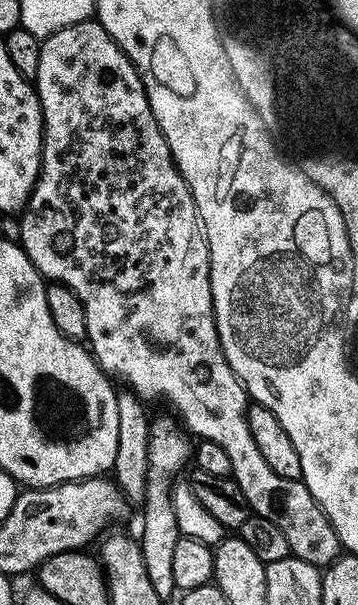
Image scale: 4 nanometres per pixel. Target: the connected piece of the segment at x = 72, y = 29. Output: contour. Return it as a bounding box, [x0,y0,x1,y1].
[17,18,341,569]

